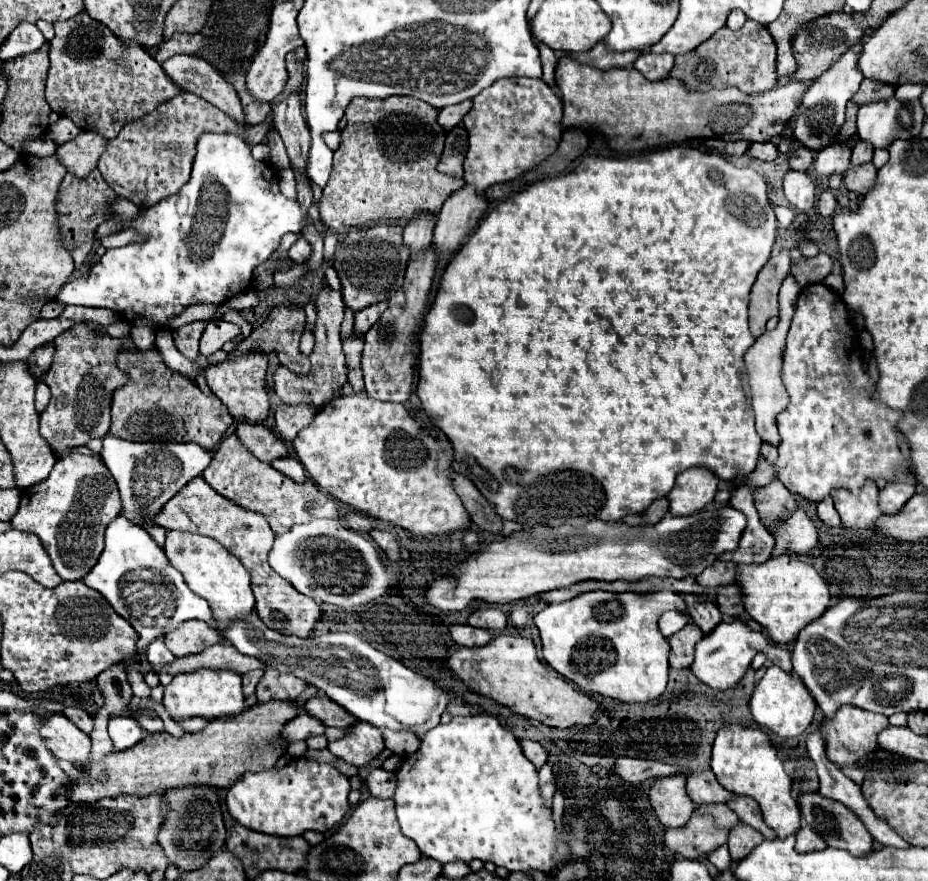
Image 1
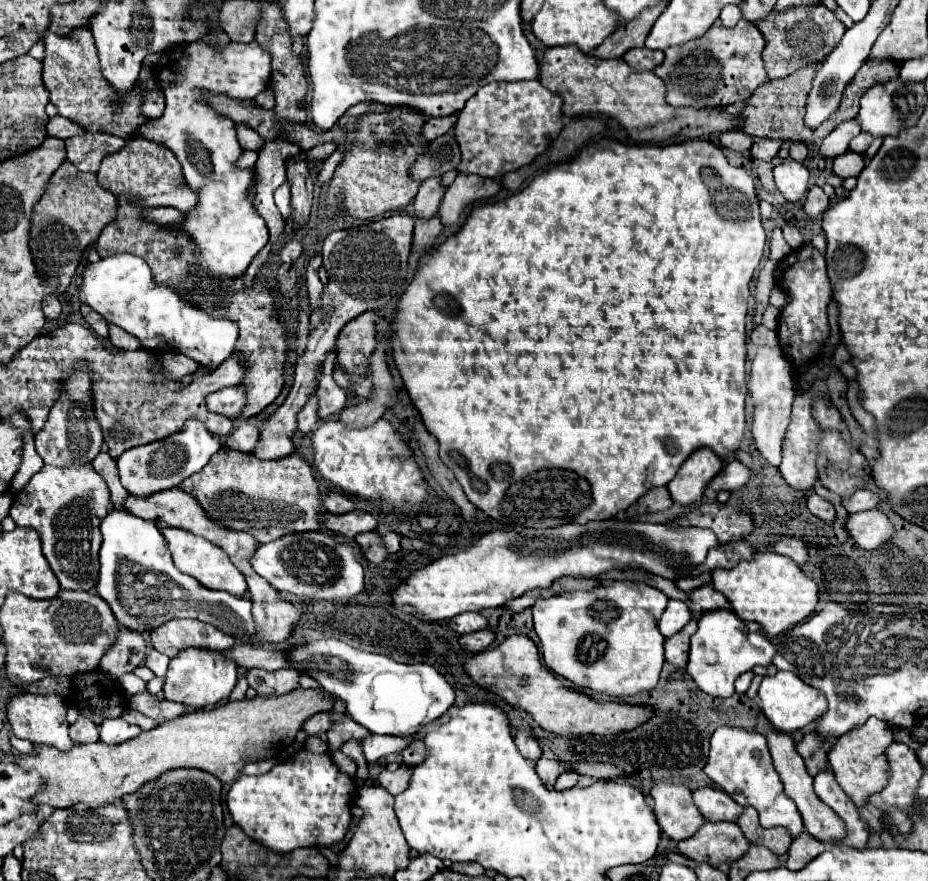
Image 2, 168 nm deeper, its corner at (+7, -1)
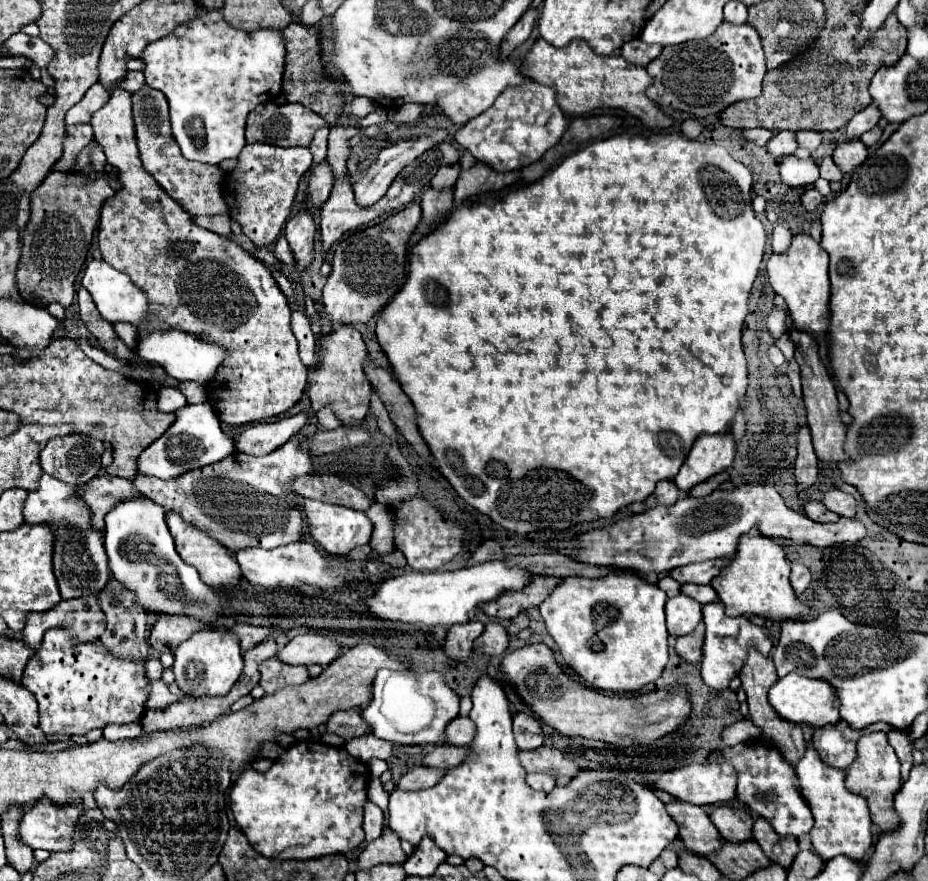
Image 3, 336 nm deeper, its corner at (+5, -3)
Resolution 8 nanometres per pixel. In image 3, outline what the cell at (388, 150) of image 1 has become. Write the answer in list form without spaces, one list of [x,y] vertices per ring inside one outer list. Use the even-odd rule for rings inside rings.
[[[272,102],[266,104],[258,104],[256,110],[248,116],[248,124],[246,124],[246,142],[254,144],[254,142],[264,142],[264,144],[272,144],[282,148],[294,146],[308,146],[312,142],[314,132],[324,124],[324,120],[314,114],[310,108],[302,106],[302,104],[284,104],[284,106],[276,106]]]

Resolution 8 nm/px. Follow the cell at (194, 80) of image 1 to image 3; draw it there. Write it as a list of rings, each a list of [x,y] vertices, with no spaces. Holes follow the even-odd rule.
[[[246,144],[238,156],[238,166],[224,174],[222,194],[228,204],[230,218],[240,224],[242,232],[256,246],[268,246],[276,242],[290,218],[298,182],[310,166],[312,154],[306,146],[278,148],[272,144]]]

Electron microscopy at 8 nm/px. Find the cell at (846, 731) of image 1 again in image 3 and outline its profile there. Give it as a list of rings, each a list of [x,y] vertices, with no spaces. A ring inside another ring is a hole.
[[[874,732],[868,736],[862,736],[858,740],[858,758],[852,762],[852,766],[846,770],[846,788],[850,792],[860,794],[866,798],[872,822],[880,828],[880,832],[892,832],[900,822],[898,814],[894,810],[894,796],[900,790],[900,762],[888,744],[888,738],[884,732]]]

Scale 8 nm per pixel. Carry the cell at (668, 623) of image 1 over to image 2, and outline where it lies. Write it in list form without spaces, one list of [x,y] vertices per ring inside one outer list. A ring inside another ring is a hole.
[[[670,600],[664,614],[662,614],[662,618],[660,618],[660,622],[658,622],[658,628],[660,628],[664,638],[670,638],[678,630],[682,630],[690,622],[690,618],[692,618],[692,612],[684,602]]]

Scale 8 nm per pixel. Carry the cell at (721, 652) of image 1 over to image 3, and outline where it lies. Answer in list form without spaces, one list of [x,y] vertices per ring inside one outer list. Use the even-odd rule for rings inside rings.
[[[722,602],[704,604],[704,624],[706,624],[706,638],[704,638],[704,656],[702,656],[702,680],[706,686],[714,690],[724,690],[730,686],[732,678],[738,676],[742,664],[746,662],[748,646],[754,646],[764,656],[770,654],[772,642],[764,636],[760,626],[754,626],[746,616],[730,618],[724,614]]]

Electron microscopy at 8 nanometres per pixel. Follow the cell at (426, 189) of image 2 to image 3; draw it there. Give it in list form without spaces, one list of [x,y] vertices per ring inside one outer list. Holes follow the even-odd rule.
[[[460,162],[450,164],[450,166],[442,166],[436,172],[436,176],[432,178],[432,188],[436,188],[436,190],[450,190],[456,184],[458,176],[460,176]]]

